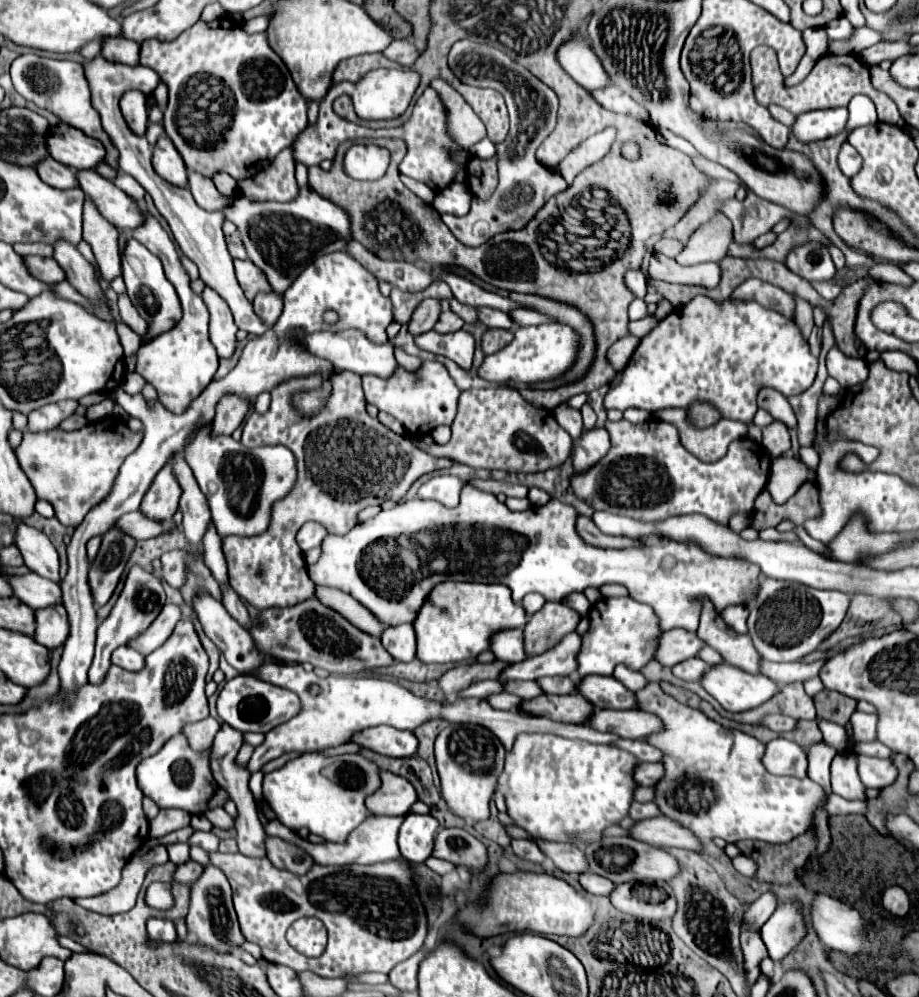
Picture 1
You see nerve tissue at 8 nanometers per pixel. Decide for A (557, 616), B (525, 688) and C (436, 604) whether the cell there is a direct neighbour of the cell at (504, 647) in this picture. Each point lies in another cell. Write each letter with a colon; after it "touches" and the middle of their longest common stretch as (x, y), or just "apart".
A: touches (524, 643)
B: apart
C: touches (500, 631)

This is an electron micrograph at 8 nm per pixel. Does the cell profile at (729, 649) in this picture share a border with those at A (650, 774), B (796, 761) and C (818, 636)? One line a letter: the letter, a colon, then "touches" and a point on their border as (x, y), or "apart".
A: apart
B: apart
C: touches (754, 646)

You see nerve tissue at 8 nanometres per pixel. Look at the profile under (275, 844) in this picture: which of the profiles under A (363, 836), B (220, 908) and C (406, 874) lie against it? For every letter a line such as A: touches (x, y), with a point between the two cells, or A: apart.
A: touches (294, 844)
B: apart
C: touches (278, 867)

